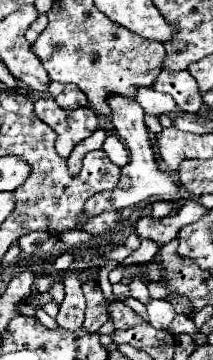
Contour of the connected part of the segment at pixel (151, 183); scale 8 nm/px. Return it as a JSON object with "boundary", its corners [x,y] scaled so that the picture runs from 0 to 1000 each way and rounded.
{"boundary":[[[516,267],[507,289],[526,300],[526,350],[554,367],[563,389],[601,406],[610,417],[610,450],[573,467],[573,494],[535,528],[460,533],[423,556],[404,556],[385,600],[366,606],[366,622],[404,622],[423,606],[507,589],[507,583],[582,583],[601,572],[629,572],[704,544],[742,544],[761,556],[817,556],[845,544],[836,511],[808,500],[808,483],[761,483],[732,444],[723,444],[723,417],[704,394],[695,356],[676,344],[676,306],[638,278],[592,278],[582,267]]]}

